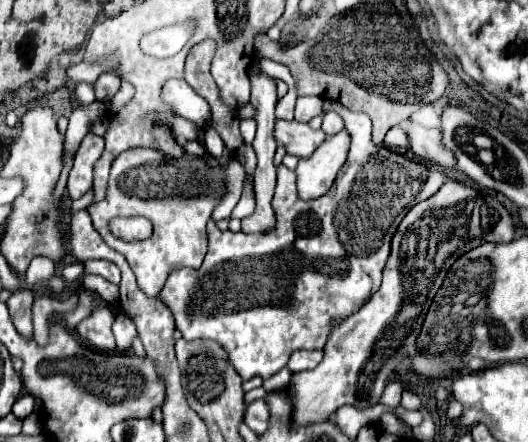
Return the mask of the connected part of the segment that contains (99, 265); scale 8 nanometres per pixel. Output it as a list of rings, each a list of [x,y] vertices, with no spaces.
[[[88,260],[88,262],[84,262],[84,266],[86,266],[86,274],[98,274],[98,276],[106,278],[112,284],[120,282],[118,266],[108,262],[108,260]]]

